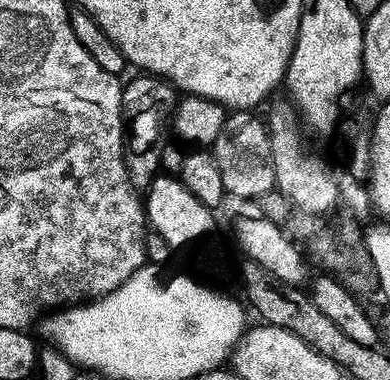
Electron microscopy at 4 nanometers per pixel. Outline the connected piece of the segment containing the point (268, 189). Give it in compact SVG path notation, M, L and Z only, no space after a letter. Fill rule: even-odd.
M233 112L228 115L223 124L223 132L213 142L211 152L215 156L215 164L219 164L219 173L223 176L223 188L226 195L237 198L253 198L260 200L265 194L274 193L277 181L275 180L275 164L271 156L269 132L264 121L256 118L253 112Z

